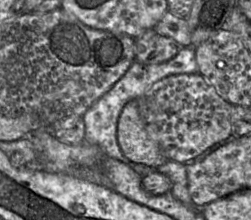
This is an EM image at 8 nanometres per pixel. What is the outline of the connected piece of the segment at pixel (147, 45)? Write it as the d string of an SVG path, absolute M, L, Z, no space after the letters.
M150 29L136 38L136 61L142 64L159 64L177 55L181 46L172 38Z

